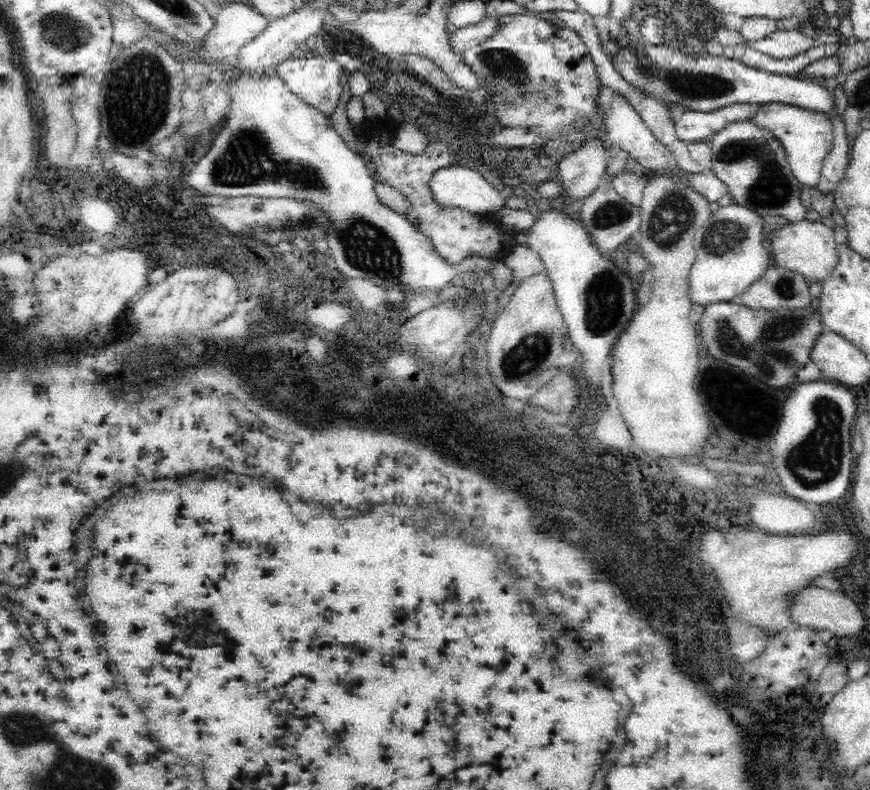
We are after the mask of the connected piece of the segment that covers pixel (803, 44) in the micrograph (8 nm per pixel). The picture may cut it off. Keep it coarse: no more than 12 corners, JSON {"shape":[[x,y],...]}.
{"shape":[[774,32],[756,42],[772,58],[792,58],[810,50],[800,32]]}

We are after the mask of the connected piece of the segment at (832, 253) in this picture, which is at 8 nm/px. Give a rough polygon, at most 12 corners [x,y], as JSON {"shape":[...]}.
{"shape":[[805,218],[771,227],[770,266],[808,285],[838,266],[834,231]]}

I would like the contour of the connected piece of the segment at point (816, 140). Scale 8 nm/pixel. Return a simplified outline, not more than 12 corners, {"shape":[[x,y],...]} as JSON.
{"shape":[[791,104],[749,119],[781,144],[801,187],[817,188],[834,146],[830,117]]}

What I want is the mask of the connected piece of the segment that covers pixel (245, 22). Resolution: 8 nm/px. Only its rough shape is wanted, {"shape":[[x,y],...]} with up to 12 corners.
{"shape":[[227,2],[195,45],[162,37],[180,63],[230,62],[268,24],[252,6]]}

